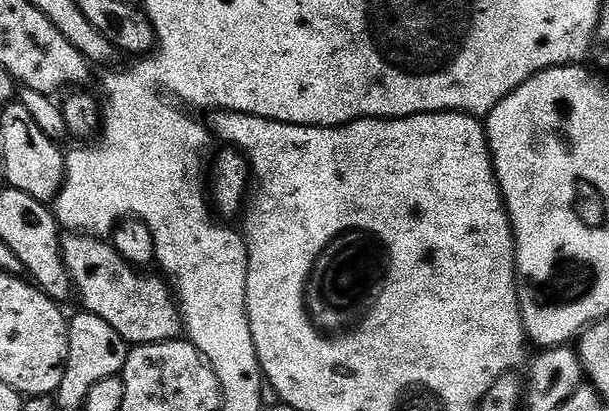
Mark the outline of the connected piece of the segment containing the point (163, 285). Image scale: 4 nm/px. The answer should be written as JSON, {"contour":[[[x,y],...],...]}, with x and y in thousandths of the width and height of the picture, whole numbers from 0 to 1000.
{"contour":[[[105,569],[97,603],[126,727],[130,718],[128,745],[186,791],[210,839],[263,835],[302,813],[300,769],[294,764],[294,740],[273,676],[259,667],[235,669],[241,664],[230,664],[209,640],[181,589],[153,572]]]}

